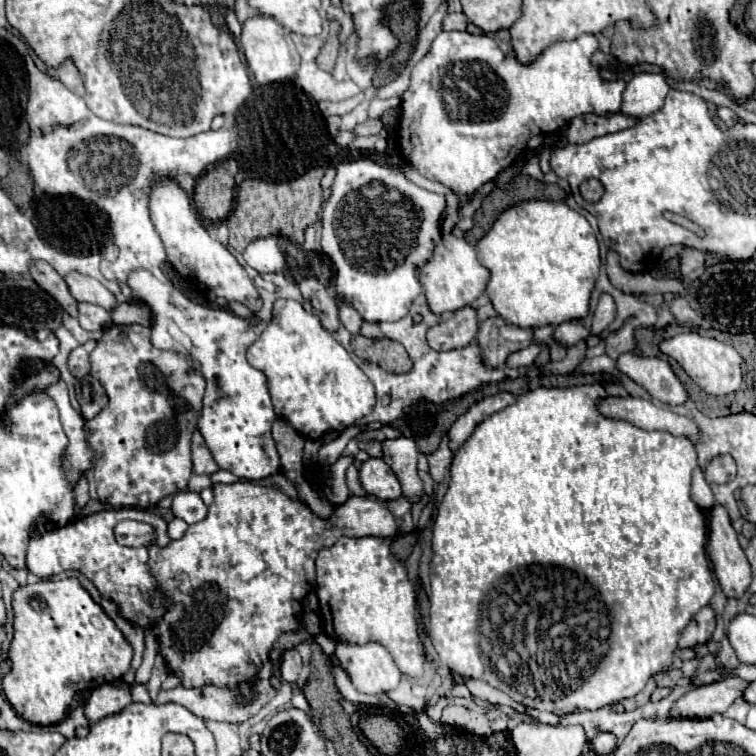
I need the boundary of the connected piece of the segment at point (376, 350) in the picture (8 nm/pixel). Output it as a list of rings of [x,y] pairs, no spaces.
[[[357,334],[351,338],[351,348],[355,356],[359,356],[361,360],[379,364],[387,372],[403,374],[403,372],[409,372],[413,366],[403,344],[389,338],[365,338]]]

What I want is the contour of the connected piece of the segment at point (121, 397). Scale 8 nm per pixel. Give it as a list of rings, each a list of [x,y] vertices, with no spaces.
[[[139,324],[111,326],[91,352],[91,374],[105,388],[109,404],[93,420],[85,422],[85,434],[97,456],[95,482],[99,500],[103,504],[111,504],[113,508],[153,508],[161,498],[177,490],[185,490],[193,474],[191,434],[195,432],[201,416],[205,380],[201,372],[193,368],[187,356],[157,350],[149,336],[151,330]]]

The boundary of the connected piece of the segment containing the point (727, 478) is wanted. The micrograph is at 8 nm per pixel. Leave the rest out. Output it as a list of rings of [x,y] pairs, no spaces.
[[[729,454],[715,456],[705,468],[705,478],[711,484],[727,484],[735,478],[735,474],[737,474],[737,468]]]

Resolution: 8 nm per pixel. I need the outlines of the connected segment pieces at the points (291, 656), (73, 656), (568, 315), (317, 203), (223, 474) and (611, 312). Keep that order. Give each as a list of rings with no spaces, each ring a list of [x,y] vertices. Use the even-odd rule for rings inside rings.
[[[285,650],[281,656],[279,656],[279,674],[281,674],[281,680],[283,682],[291,682],[295,684],[299,680],[299,674],[301,674],[301,656],[297,650]]]
[[[77,578],[21,586],[13,594],[13,610],[15,634],[9,646],[13,666],[3,678],[3,692],[27,722],[39,726],[61,722],[75,692],[119,680],[129,670],[131,646]]]
[[[531,200],[511,206],[497,218],[493,228],[477,242],[477,258],[485,268],[491,270],[487,296],[493,302],[497,314],[505,322],[517,324],[521,328],[545,324],[557,326],[569,320],[581,320],[589,314],[589,298],[595,288],[601,266],[599,244],[587,218],[571,210],[565,202]]]
[[[313,168],[313,172],[305,172],[305,176],[295,178],[291,182],[263,182],[247,178],[239,184],[237,190],[237,208],[225,220],[229,228],[229,244],[243,252],[247,244],[255,238],[265,236],[285,236],[293,244],[303,244],[303,232],[309,222],[315,222],[319,216],[323,196],[321,196],[321,182],[323,168]]]
[[[217,470],[215,474],[211,474],[211,482],[213,484],[232,484],[239,481],[235,475],[233,475],[229,470]]]
[[[603,294],[599,298],[597,310],[593,312],[593,326],[591,326],[591,334],[601,334],[615,318],[615,302],[609,294]]]

